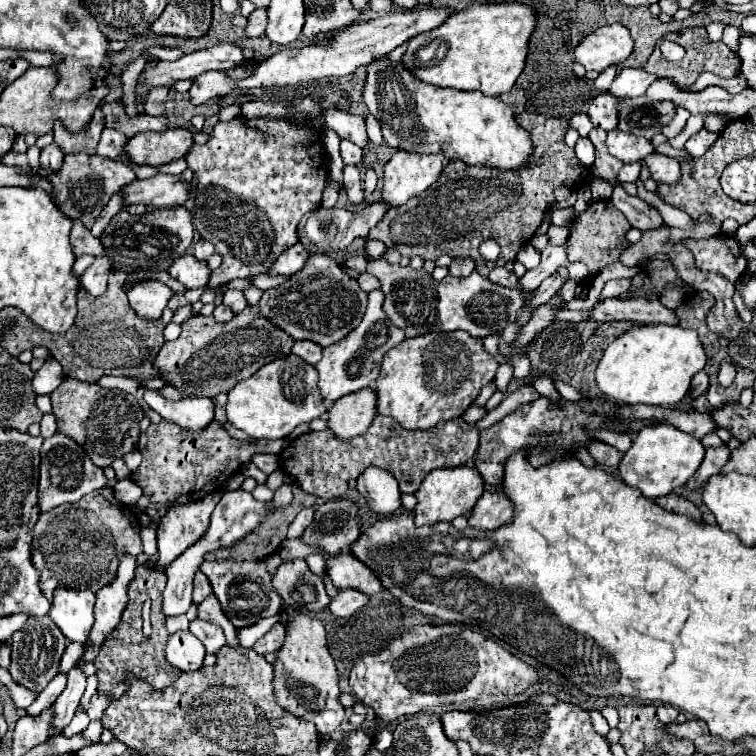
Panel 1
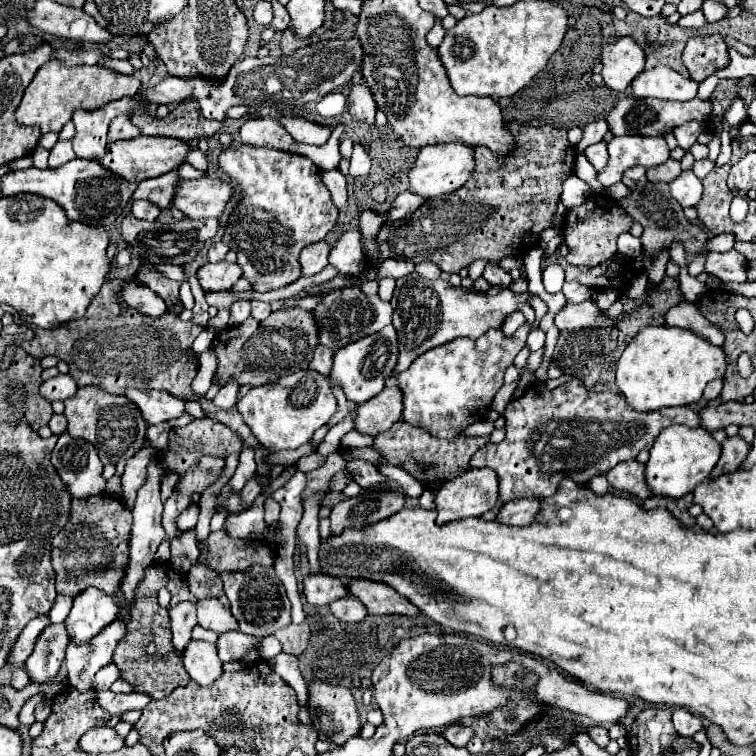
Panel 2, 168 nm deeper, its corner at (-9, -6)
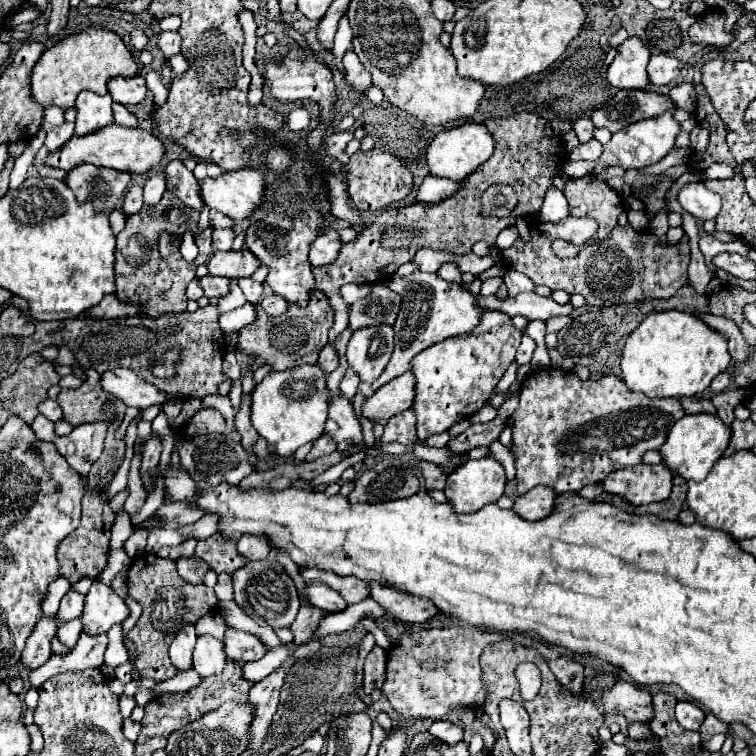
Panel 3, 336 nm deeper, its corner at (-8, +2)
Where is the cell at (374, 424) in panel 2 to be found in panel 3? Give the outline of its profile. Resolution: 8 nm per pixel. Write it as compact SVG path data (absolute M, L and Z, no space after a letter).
M406 372L396 380L382 386L382 390L374 392L362 406L362 416L368 420L390 420L392 416L412 408L414 402L414 374Z

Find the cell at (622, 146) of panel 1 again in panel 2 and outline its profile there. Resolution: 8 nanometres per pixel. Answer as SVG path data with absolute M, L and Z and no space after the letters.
M613 136L607 144L609 162L603 172L597 174L597 180L603 186L611 186L621 180L623 170L631 166L657 166L669 158L669 148L665 138L645 138L645 136Z

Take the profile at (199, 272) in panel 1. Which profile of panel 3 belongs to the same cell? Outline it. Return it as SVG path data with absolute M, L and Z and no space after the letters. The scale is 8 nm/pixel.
M246 246L242 250L230 250L230 252L216 252L210 260L208 260L208 270L212 276L226 276L226 278L244 278L244 276L252 276L258 268L260 262L258 258L246 250Z

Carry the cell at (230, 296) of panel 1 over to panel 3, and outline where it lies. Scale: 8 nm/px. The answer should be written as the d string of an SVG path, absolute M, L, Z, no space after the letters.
M276 294L262 298L262 300L260 300L260 306L262 306L262 310L264 310L266 314L270 314L270 316L282 316L282 314L288 310L288 302L286 302L284 298L276 296Z

